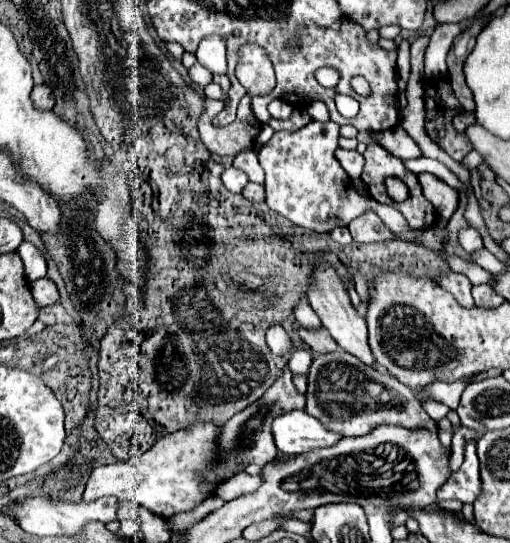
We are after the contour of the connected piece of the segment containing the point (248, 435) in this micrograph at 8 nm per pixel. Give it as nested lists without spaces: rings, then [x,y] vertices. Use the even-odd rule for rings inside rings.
[[[284,365],[280,379],[276,379],[276,383],[264,393],[264,397],[248,405],[248,409],[242,409],[240,413],[236,413],[236,417],[232,417],[220,429],[220,445],[224,445],[224,461],[228,461],[228,465],[252,465],[252,463],[260,467],[266,465],[278,453],[272,437],[272,421],[280,413],[304,409],[304,405],[306,405],[306,397],[298,393],[298,389],[292,383],[292,373],[288,365]]]

